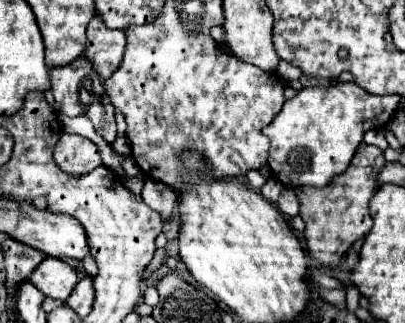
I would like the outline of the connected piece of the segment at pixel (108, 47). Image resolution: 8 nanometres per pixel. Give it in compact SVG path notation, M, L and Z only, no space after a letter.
M94 17L88 23L88 41L84 57L92 59L94 71L98 71L100 79L108 79L120 65L122 53L126 47L126 35L118 29L108 29L100 17Z

